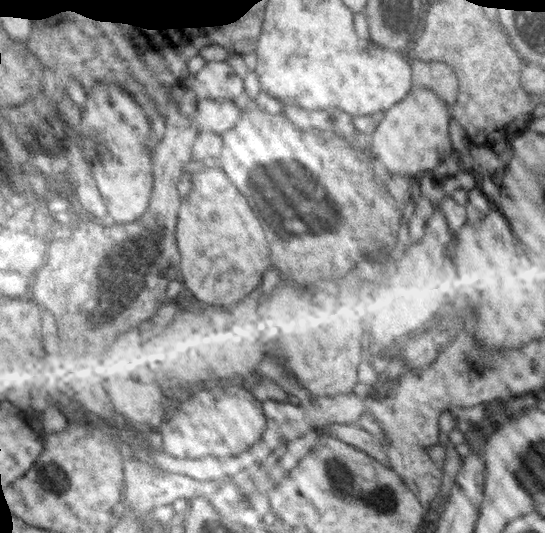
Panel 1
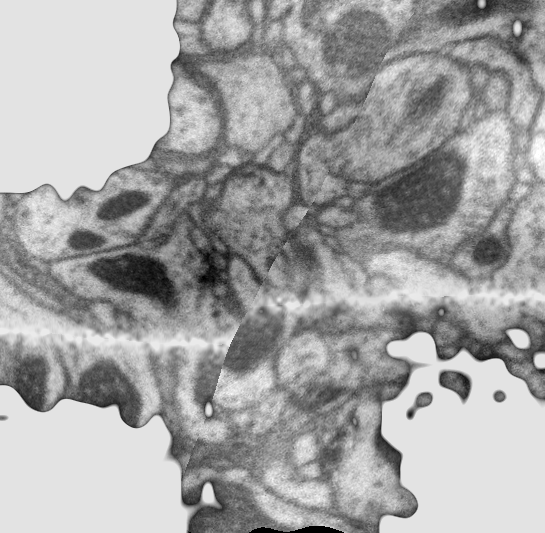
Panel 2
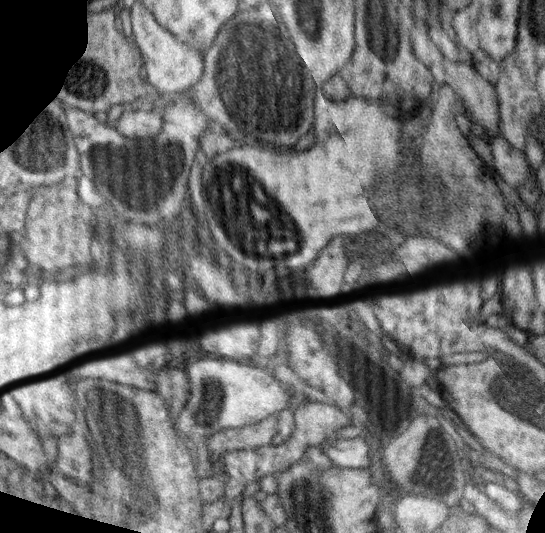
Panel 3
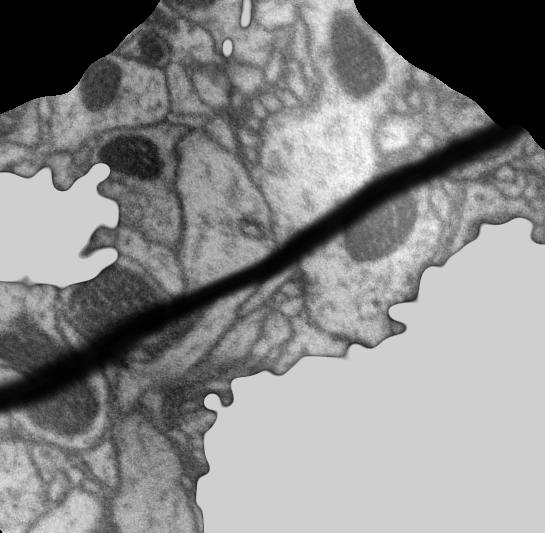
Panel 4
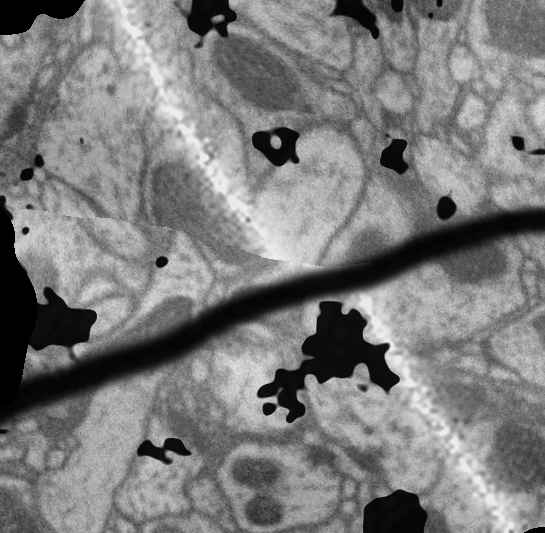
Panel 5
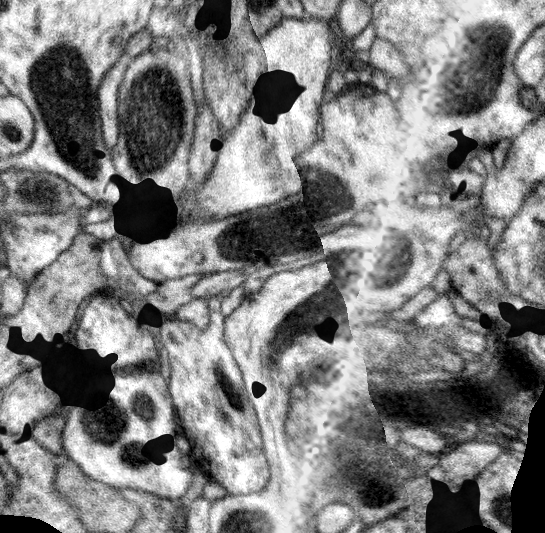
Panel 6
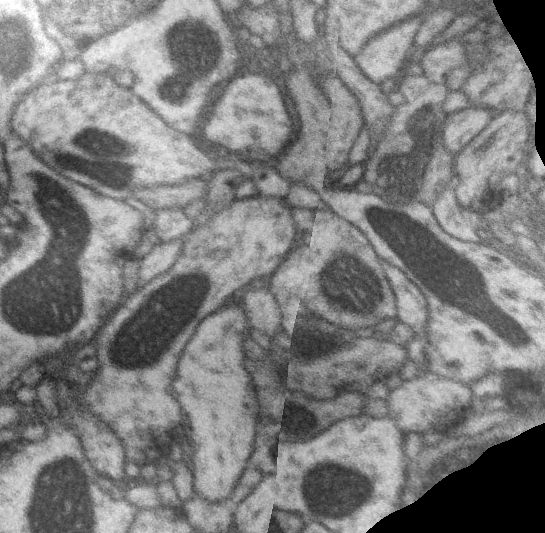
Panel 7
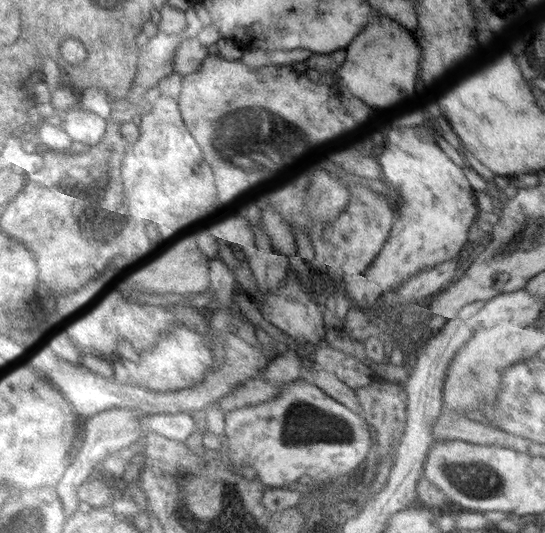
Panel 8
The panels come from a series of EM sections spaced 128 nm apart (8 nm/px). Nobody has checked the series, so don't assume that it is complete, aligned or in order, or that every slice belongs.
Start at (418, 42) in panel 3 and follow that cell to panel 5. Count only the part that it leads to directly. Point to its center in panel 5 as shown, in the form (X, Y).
(392, 91)

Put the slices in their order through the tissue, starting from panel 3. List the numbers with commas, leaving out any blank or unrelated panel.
3, 5, 4, 6, 7, 2, 1, 8

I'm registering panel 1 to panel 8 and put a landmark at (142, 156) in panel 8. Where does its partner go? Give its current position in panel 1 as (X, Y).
(191, 221)

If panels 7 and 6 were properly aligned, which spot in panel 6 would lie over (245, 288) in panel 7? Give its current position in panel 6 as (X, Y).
(199, 212)

